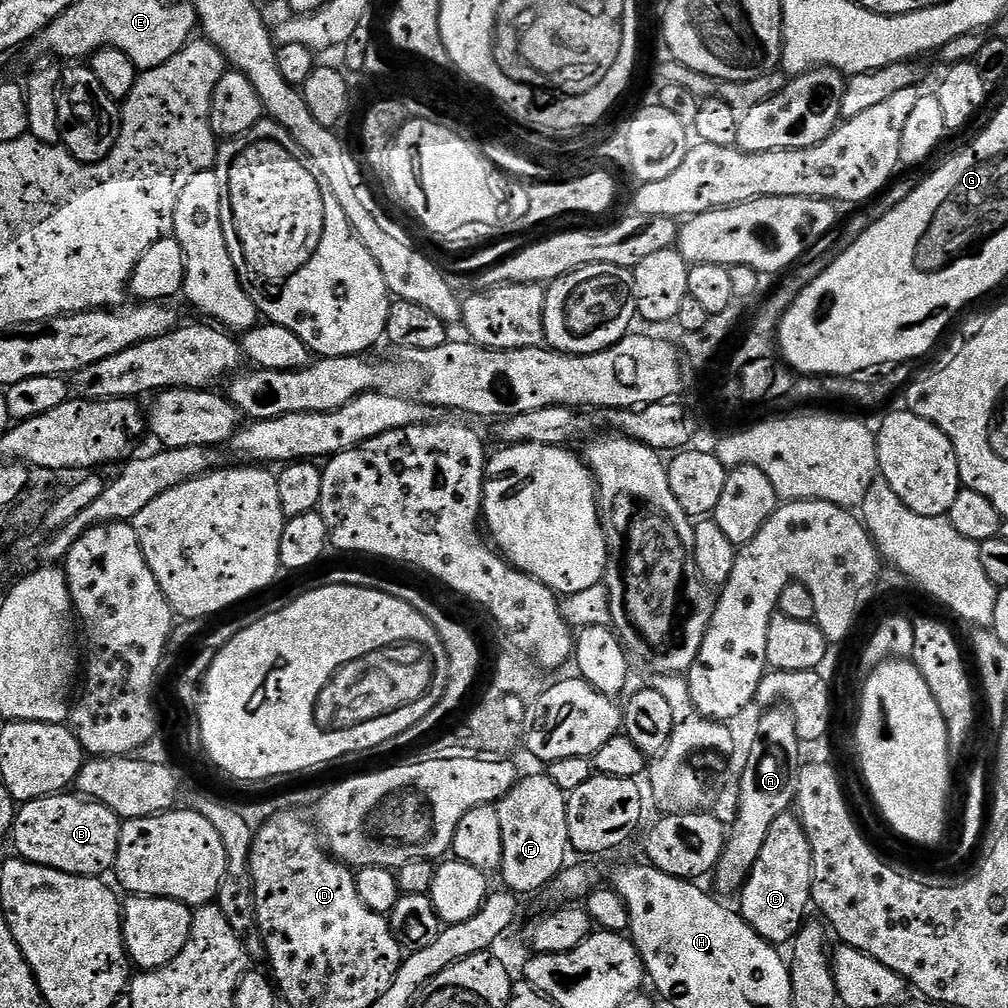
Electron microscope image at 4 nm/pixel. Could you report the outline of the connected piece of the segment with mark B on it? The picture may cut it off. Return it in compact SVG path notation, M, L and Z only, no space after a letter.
M79 794L68 795L25 800L17 807L10 833L15 855L66 874L103 877L103 872L111 873L115 869L122 821L97 800Z

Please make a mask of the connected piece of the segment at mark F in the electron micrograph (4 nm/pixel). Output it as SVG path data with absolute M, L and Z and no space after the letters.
M546 774L540 776L528 776L517 779L516 785L508 791L495 805L498 814L498 823L502 825L502 862L499 875L504 875L503 887L513 894L520 892L536 892L553 883L564 871L569 863L570 845L568 843L568 831L566 830L566 806L568 798L566 793Z

